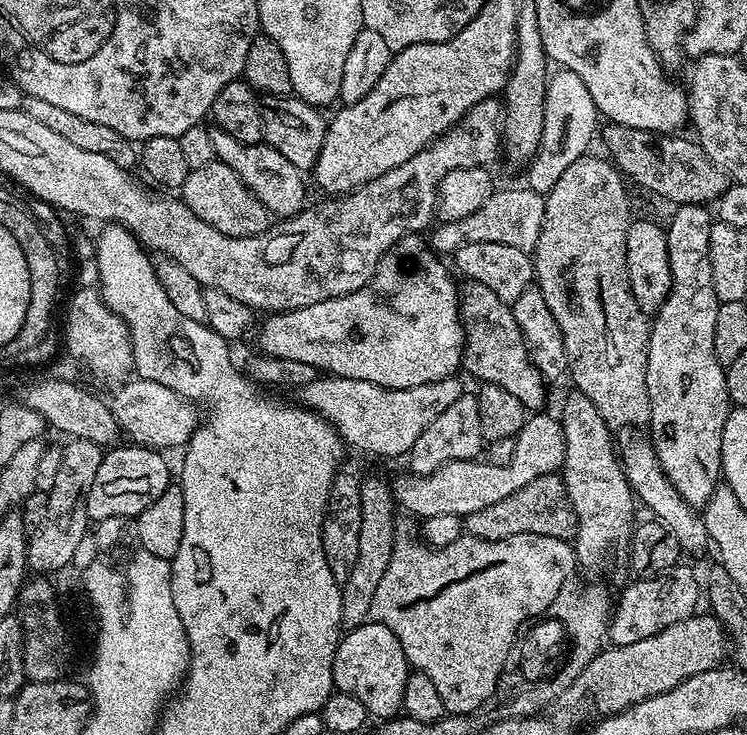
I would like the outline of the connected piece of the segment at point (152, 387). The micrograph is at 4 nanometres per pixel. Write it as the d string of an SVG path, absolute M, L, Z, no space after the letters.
M132 378L117 392L120 393L110 400L110 409L119 427L125 433L128 431L136 439L133 441L137 445L157 450L183 449L202 423L201 413L196 413L197 405L170 386L162 386L153 380Z

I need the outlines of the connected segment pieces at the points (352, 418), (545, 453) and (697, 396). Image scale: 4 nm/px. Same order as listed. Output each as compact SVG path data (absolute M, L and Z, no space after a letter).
M320 374L316 381L298 388L299 403L309 412L321 416L331 424L345 445L353 444L372 456L400 456L411 453L414 442L449 406L465 395L466 388L459 384L456 376L448 376L433 384L413 388L383 388L374 382L362 382L354 378L342 378L331 374Z
M532 414L524 421L520 432L515 436L516 446L513 458L504 466L492 465L483 459L451 460L438 470L427 474L411 474L400 476L394 480L394 491L397 505L419 518L437 516L438 514L454 514L466 518L478 510L486 510L486 506L494 506L494 502L502 502L502 498L510 498L514 490L520 490L534 480L559 473L564 467L566 442L562 434L562 426L555 415Z
M681 204L673 212L676 213L673 214L672 221L667 221L666 224L672 289L659 312L655 313L648 333L646 386L652 403L650 439L670 486L678 490L680 497L691 508L703 510L722 480L722 430L730 411L726 368L714 354L714 322L718 322L718 309L721 306L714 294L710 274L709 240L714 216L703 204Z

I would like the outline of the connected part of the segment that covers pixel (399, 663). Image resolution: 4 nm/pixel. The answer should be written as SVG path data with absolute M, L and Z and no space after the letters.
M375 622L363 624L345 631L340 637L340 643L336 645L332 663L332 683L335 691L345 692L358 698L358 702L362 702L362 706L366 706L369 717L392 718L403 709L404 691L409 675L410 665L402 650L402 642L398 642L398 638L394 638L394 634L390 634L390 630L386 630L386 626Z

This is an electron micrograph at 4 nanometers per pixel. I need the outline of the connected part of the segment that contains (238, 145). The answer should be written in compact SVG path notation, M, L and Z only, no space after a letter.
M215 126L209 127L208 133L210 134L210 142L214 142L216 159L228 164L230 170L234 170L234 174L238 174L238 178L242 178L242 182L256 195L256 199L260 201L265 212L276 218L287 218L304 211L306 207L306 201L304 201L305 173L298 166L291 165L282 154L278 154L278 150L274 150L274 146L263 142L258 144L238 142L238 138L231 137L230 134L226 134L224 130Z

